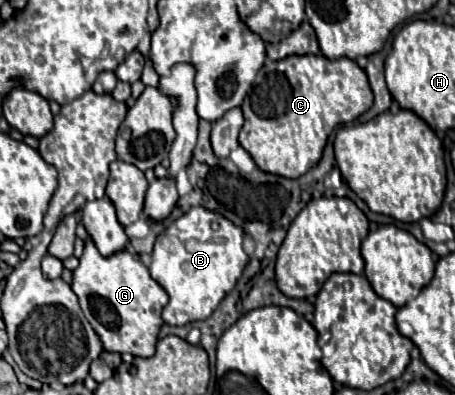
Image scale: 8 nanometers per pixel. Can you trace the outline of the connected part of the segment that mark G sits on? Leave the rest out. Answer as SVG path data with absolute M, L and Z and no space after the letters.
M91 238L85 240L79 266L73 270L71 290L79 298L79 306L99 334L103 348L119 354L133 354L149 358L155 354L157 334L163 324L161 310L167 304L167 292L151 278L147 266L127 250L119 250L111 256L101 256Z

